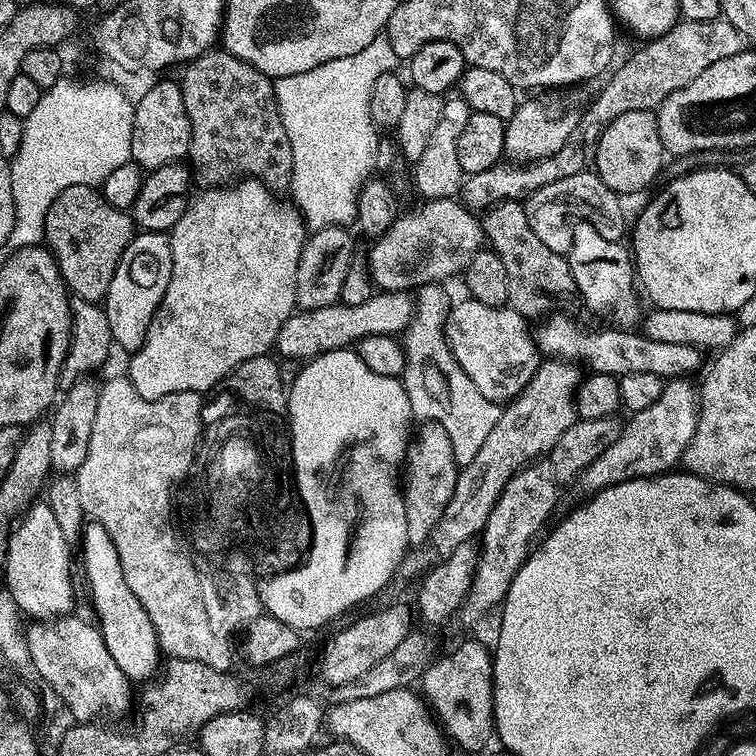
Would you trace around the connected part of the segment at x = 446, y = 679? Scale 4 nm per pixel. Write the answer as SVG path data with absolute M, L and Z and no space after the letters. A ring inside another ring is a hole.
M468 640L445 656L437 655L424 671L422 696L443 735L464 752L480 752L494 736L492 718L492 652L476 640Z

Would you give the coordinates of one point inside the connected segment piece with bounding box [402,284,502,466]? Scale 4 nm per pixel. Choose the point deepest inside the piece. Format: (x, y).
(440, 392)

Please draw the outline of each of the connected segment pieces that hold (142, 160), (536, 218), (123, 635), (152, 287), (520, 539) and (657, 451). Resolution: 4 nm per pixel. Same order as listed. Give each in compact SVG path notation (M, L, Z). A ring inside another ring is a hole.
M160 80L152 84L140 100L135 101L133 114L133 142L131 163L142 170L161 168L167 164L183 161L188 156L188 147L192 145L192 127L186 114L186 102L182 102L182 90L173 80Z
M589 170L572 174L570 178L562 178L562 182L550 182L550 186L542 186L533 196L523 201L523 206L530 230L534 230L534 234L538 234L538 238L542 238L542 243L550 246L550 250L566 254L572 245L573 222L592 224L598 234L602 234L602 238L623 241L626 236L626 224L624 228L624 208L620 205L620 200L617 192L610 190L610 186L606 186L606 182L602 182L602 178L597 176L595 171Z
M95 522L85 523L78 556L84 559L84 576L88 579L88 592L92 595L92 608L96 611L94 620L106 642L106 650L110 650L110 658L114 658L118 670L122 670L129 680L151 681L162 664L154 622L150 622L150 614L146 614L142 602L138 602L130 586L126 586L126 578L118 562L118 550L114 550L114 542L110 534L106 534L106 526Z
M137 231L118 262L118 270L114 270L114 278L110 282L110 290L102 302L102 307L106 314L106 322L110 322L112 342L117 349L125 348L125 353L131 354L137 352L146 342L146 330L150 330L150 322L166 294L166 286L170 286L171 273L172 242L169 233Z
M546 462L528 464L513 474L510 482L506 482L498 502L494 502L494 508L486 518L483 532L478 537L480 557L476 563L476 573L472 576L470 590L461 605L461 617L476 620L503 603L514 574L524 565L524 559L527 558L534 541L541 535L540 527L556 506L556 487L556 475Z
M672 378L665 383L662 398L646 406L646 410L631 413L623 421L618 438L609 449L590 462L586 470L578 477L578 485L584 494L595 494L618 482L647 476L663 476L673 471L683 461L686 446L694 438L696 423L700 417L700 397L697 385L688 378Z

